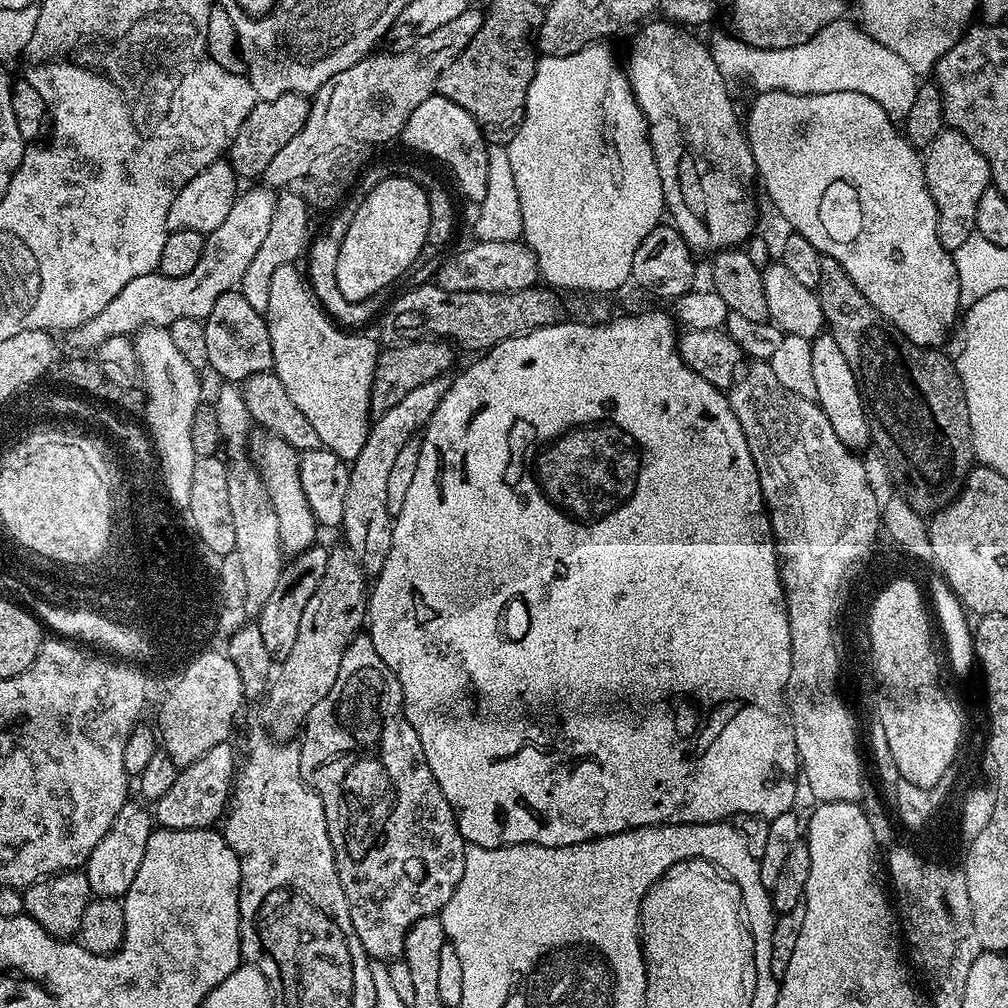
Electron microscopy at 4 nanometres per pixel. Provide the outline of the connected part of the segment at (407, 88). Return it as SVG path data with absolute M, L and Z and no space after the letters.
M470 7L462 14L448 19L442 26L431 28L429 32L417 35L417 40L409 48L401 52L373 51L363 56L350 70L342 70L327 89L328 97L324 104L313 99L308 111L304 129L266 166L263 179L274 190L286 184L303 181L310 170L310 162L314 158L322 158L322 154L330 154L330 150L338 150L355 144L371 144L379 146L387 140L396 140L404 123L437 91L442 70L470 46L474 34L481 29L485 13L477 7Z

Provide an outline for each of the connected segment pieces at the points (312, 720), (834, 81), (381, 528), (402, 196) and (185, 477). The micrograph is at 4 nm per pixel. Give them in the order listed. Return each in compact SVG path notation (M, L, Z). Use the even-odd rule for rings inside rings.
M357 634L352 639L352 643L348 645L342 658L342 666L338 666L338 678L334 678L334 686L330 686L330 694L326 694L326 698L322 698L322 702L318 702L318 706L314 706L314 710L310 710L308 721L304 723L302 729L302 739L299 741L298 747L300 750L300 772L310 781L311 787L315 788L316 793L322 798L330 842L336 859L338 878L346 890L354 930L369 958L376 962L395 961L404 955L406 934L408 929L414 926L414 922L427 916L443 913L446 902L450 902L450 898L464 873L466 841L456 821L456 811L452 809L450 802L446 802L446 798L442 794L442 786L438 786L438 782L430 770L422 748L422 738L418 738L418 730L414 730L414 726L406 718L402 686L396 675L390 670L390 666L386 666L386 662L382 662L382 658L378 658L378 650L374 650L371 636Z
M848 18L835 20L830 26L818 30L818 34L814 34L809 41L789 48L756 48L729 34L711 41L710 51L725 78L749 76L760 90L791 90L812 94L854 90L874 98L874 102L886 110L893 122L903 121L910 112L910 106L914 106L917 73L898 54L872 38L863 27L853 24Z
M447 375L434 378L418 390L410 390L402 402L383 409L375 417L374 423L368 431L366 446L362 448L362 454L351 461L348 473L350 474L350 490L346 492L346 510L344 511L343 543L352 554L353 560L360 564L365 574L379 574L384 569L386 558L392 549L392 526L394 514L388 505L386 489L390 479L390 470L394 467L394 461L406 446L427 424L434 410L438 410L438 402L446 394L450 383Z
M386 176L378 182L378 186L370 191L362 206L358 208L354 222L350 224L350 230L346 232L346 238L342 241L338 255L337 278L343 297L351 304L381 295L384 292L383 288L390 287L419 258L420 251L428 244L430 202L423 186L415 179L407 180L406 176Z
M149 326L141 328L135 333L134 343L137 352L137 366L139 368L139 379L144 384L144 396L148 401L144 404L144 420L148 423L147 435L154 449L155 459L158 461L159 474L165 484L171 489L173 496L178 498L187 497L187 483L192 481L194 474L192 431L194 430L195 414L202 405L200 399L201 373L186 360L185 355L174 346L169 329L164 326Z

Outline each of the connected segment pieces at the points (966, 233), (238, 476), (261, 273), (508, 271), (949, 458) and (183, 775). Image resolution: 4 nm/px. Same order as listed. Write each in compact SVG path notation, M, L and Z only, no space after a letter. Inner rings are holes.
M945 127L934 138L931 147L936 151L936 169L927 173L928 188L932 191L938 214L938 238L942 246L955 250L976 232L978 198L990 186L992 170L988 159L960 132Z
M232 464L229 474L228 481L230 482L230 514L234 514L234 538L236 539L236 553L238 554L238 558L242 558L242 567L244 567L244 572L246 574L246 588L252 588L252 600L268 600L270 598L270 594L274 594L277 588L281 587L282 579L280 580L280 571L285 571L286 562L284 566L284 562L282 558L284 558L282 549L280 547L280 531L278 530L278 518L274 514L274 510L272 509L272 505L268 503L268 494L264 491L264 485L259 480L258 474L253 467L248 465L248 468L244 464Z
M303 195L279 197L270 230L266 233L258 254L254 254L254 262L246 266L246 274L242 274L238 285L238 291L246 298L246 302L250 302L250 306L254 306L254 310L267 313L270 306L270 282L274 279L274 273L280 266L299 261L299 256L305 255L310 244L308 212L310 213L310 205Z
M523 239L510 242L472 242L469 248L452 256L434 276L435 283L447 292L517 292L537 287L540 263L534 250Z
M822 255L818 295L824 304L830 335L838 342L838 346L842 346L846 362L850 362L856 372L860 393L866 401L866 411L874 425L875 443L877 440L884 447L896 471L896 480L904 491L901 492L903 499L921 514L936 514L947 508L960 495L960 489L974 467L970 410L966 410L966 394L953 357L943 356L939 347L923 348L908 340L860 293L841 264L826 255Z
M225 742L214 746L214 750L208 750L198 762L177 771L174 786L170 786L170 790L166 790L162 798L154 802L154 820L159 827L198 830L221 823L238 776L238 756L236 760L236 752L230 745Z

